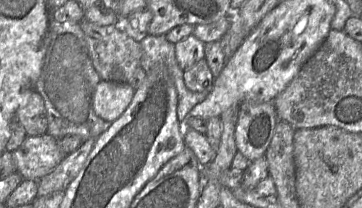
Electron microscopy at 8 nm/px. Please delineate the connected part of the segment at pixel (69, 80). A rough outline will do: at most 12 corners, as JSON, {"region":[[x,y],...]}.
{"region":[[55,23],[35,90],[57,140],[98,138],[80,23]]}

